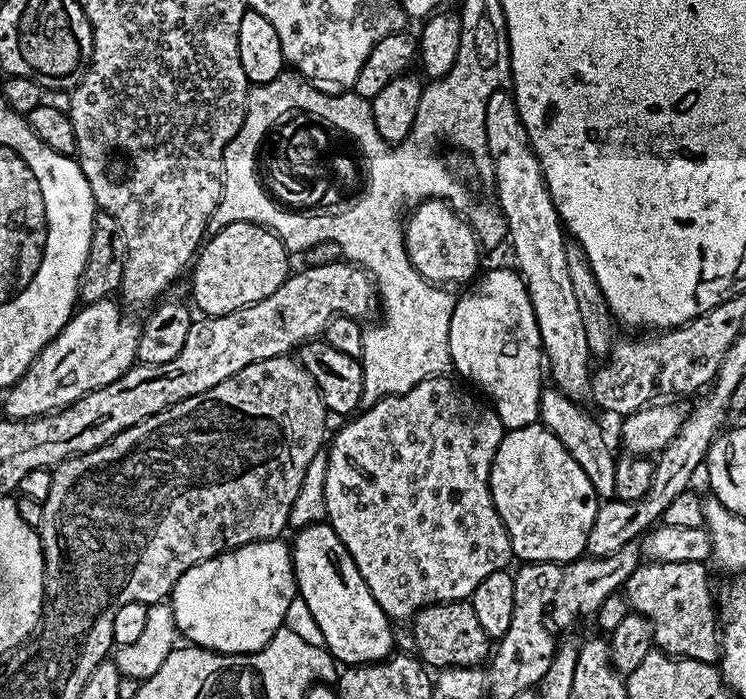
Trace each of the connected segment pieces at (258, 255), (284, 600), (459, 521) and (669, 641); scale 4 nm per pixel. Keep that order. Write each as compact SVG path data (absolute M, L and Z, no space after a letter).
M234 222L215 229L203 241L191 269L191 303L197 309L200 307L205 317L210 317L225 316L262 298L270 298L290 275L288 259L290 253L282 241L261 224Z
M277 538L275 540L259 540L253 544L246 546L238 546L232 548L228 552L218 554L209 560L198 562L194 566L190 566L190 570L186 570L175 586L172 587L172 595L170 603L172 606L172 617L176 623L176 631L181 637L184 636L189 645L198 648L207 648L209 652L222 652L231 654L234 652L257 652L262 650L262 646L266 646L266 642L270 642L270 638L274 638L274 634L278 629L284 627L284 619L286 618L286 609L290 607L290 602L297 599L298 593L296 591L296 571L292 565L292 549L283 539Z
M447 375L430 376L418 382L410 391L400 396L385 396L372 408L365 408L336 432L327 445L328 465L326 466L326 517L327 523L342 538L350 558L354 558L354 566L358 566L358 574L366 582L370 594L374 594L374 602L382 606L382 610L392 622L408 622L417 612L421 612L431 604L449 604L452 600L468 600L472 592L486 578L486 574L494 574L509 567L508 560L513 559L512 543L506 534L506 526L502 518L498 518L498 510L492 501L488 489L488 474L492 469L492 459L496 448L502 442L505 426L498 418L496 409L487 403L479 404L468 392L463 392Z
M661 560L641 562L625 581L622 594L628 600L629 609L647 620L653 645L665 656L701 660L704 664L712 664L720 654L718 604L715 599L712 601L712 584L708 581L708 572L704 567L701 562L662 562Z

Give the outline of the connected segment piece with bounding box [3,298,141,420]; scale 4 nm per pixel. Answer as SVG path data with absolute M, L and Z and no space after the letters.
M109 298L106 300L99 300L93 304L84 304L79 311L70 317L66 327L64 327L64 329L59 332L59 334L57 334L41 352L37 354L36 361L28 367L26 374L22 374L22 378L18 378L16 383L7 389L6 395L8 395L8 397L4 400L3 412L5 417L14 420L33 420L36 416L47 416L49 412L59 412L61 408L69 408L75 400L80 400L84 397L84 393L92 392L95 388L101 388L110 382L114 382L118 378L122 378L122 374L126 374L129 368L131 368L133 364L137 363L136 351L138 350L138 342L140 341L141 325L139 323L135 324L130 317L124 316L123 310L125 311L125 309L121 307L119 303L116 305L114 301L115 299Z

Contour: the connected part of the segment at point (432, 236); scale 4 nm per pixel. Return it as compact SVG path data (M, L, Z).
M426 200L415 205L411 212L404 224L404 248L424 280L441 286L471 281L479 273L482 249L467 220L443 200Z

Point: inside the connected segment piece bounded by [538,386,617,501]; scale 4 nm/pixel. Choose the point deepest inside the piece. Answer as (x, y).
(573, 426)

